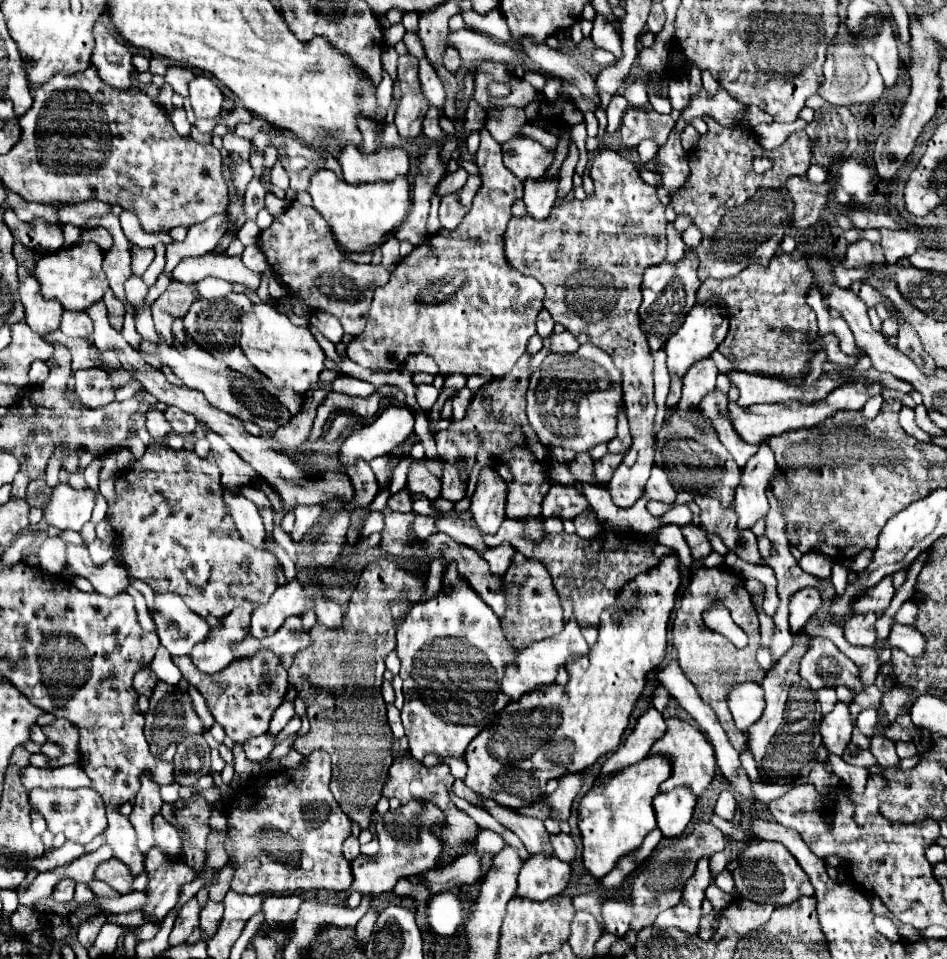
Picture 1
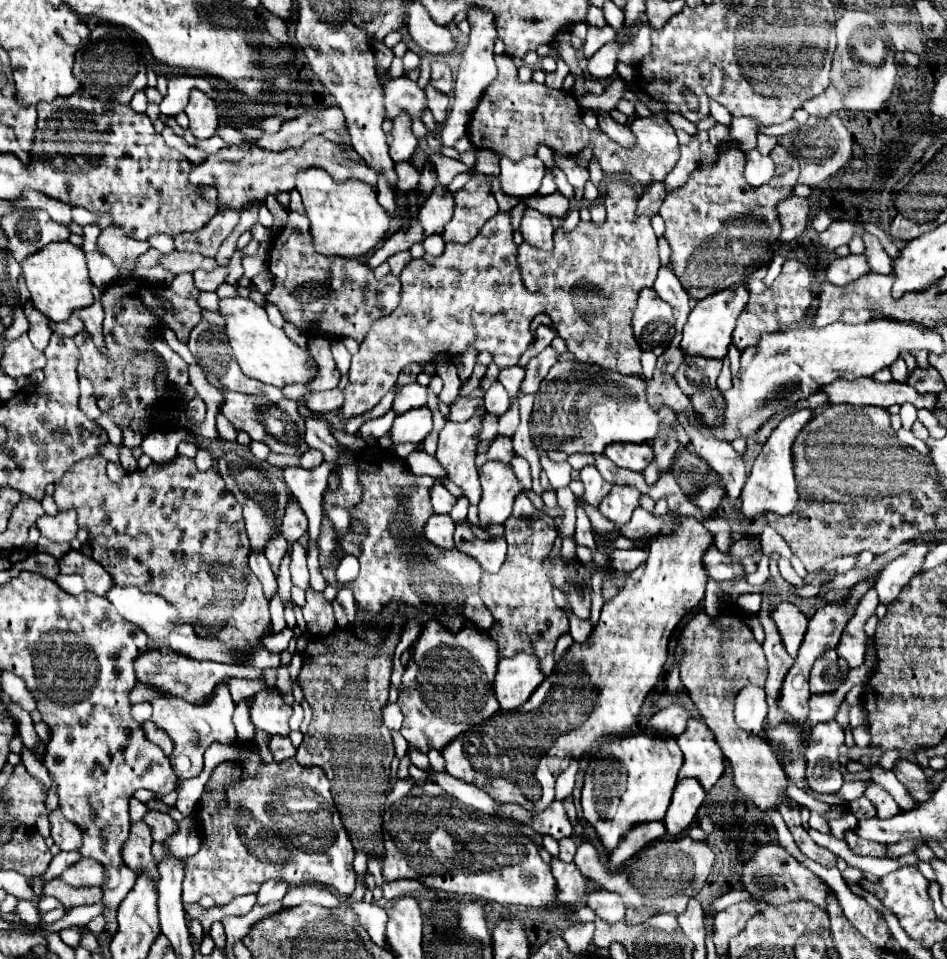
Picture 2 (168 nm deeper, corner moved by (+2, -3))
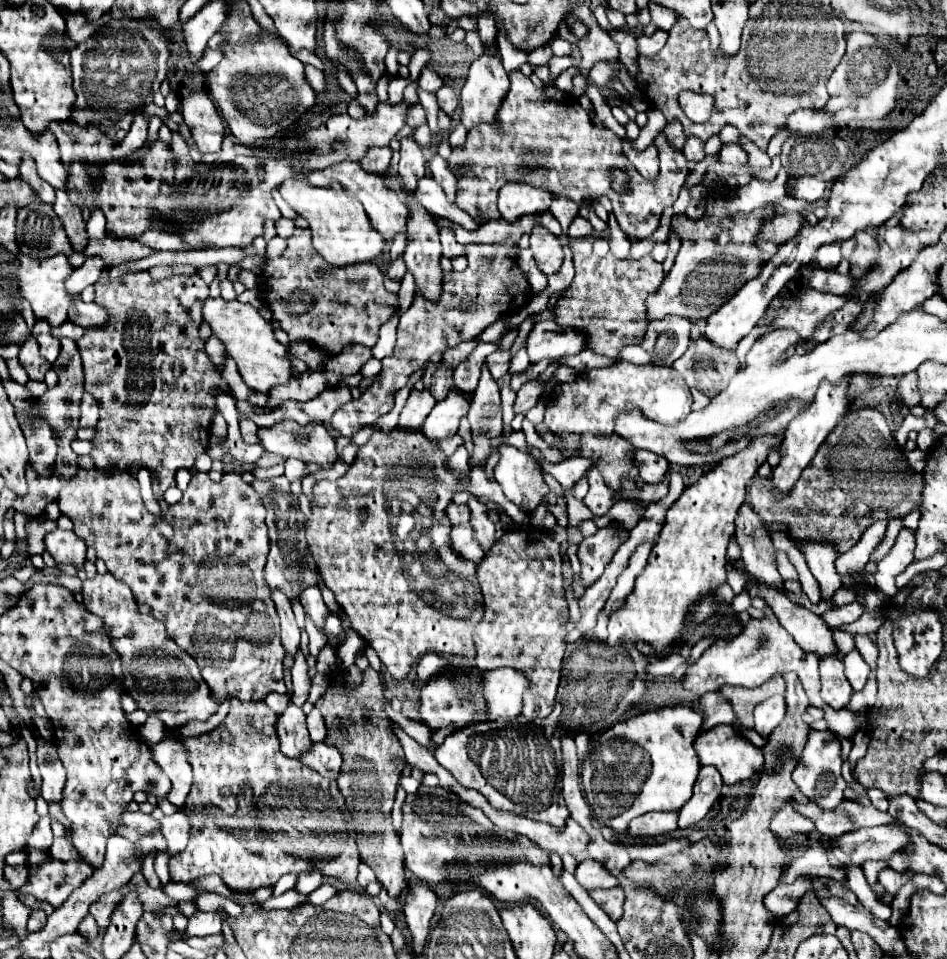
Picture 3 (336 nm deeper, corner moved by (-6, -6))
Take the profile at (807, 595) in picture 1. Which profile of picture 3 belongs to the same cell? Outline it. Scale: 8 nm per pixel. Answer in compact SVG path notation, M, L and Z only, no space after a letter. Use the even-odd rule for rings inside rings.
M765 608L763 618L761 620L751 618L741 636L737 636L729 642L715 640L705 650L701 660L687 670L687 674L683 678L683 688L695 692L697 696L703 696L705 692L717 692L725 684L757 688L773 676L783 676L789 670L795 670L801 678L801 684L803 684L807 696L809 696L809 704L824 711L824 719L827 721L828 729L838 736L854 735L861 724L859 717L848 710L835 711L821 700L821 696L819 696L821 682L819 682L817 666L819 666L817 656L805 654L801 650L801 646L797 646L797 642L793 642L793 638L789 638L789 634L785 634L785 628L777 622L777 618L773 618L773 610ZM759 636L765 636L765 640L759 642Z

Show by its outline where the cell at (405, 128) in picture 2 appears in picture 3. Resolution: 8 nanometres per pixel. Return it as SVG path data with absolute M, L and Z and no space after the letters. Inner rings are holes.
M413 138L401 140L399 174L403 178L403 190L407 190L407 192L415 192L417 180L425 174L425 158L423 158L423 152Z

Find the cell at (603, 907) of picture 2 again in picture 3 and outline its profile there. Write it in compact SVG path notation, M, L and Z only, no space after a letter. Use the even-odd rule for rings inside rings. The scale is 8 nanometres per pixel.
M609 888L609 890L591 890L589 896L609 914L609 918L613 922L617 922L623 916L623 902L625 902L625 894L623 890L617 888Z

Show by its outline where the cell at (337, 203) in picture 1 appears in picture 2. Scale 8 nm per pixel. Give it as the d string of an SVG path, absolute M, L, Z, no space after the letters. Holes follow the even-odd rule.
M307 169L297 173L297 191L303 197L305 213L311 221L313 247L321 255L337 257L361 257L373 251L387 235L391 215L377 201L377 193L367 183L347 179L335 183L323 169Z

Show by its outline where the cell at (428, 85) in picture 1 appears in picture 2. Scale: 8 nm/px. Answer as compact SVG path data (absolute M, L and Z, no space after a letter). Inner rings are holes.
M397 77L385 83L385 109L387 117L395 119L401 111L407 111L411 117L421 117L427 107L427 95L409 77Z

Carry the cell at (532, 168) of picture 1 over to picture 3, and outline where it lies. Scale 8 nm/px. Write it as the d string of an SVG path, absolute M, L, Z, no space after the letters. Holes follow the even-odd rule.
M505 184L499 192L499 214L507 222L517 222L523 216L537 216L551 206L551 194L527 184Z

